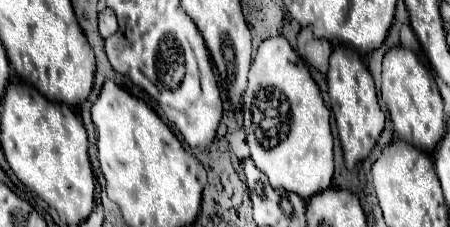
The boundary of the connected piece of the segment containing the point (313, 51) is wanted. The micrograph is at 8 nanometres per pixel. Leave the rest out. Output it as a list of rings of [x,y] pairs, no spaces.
[[[303,28],[297,38],[297,50],[299,56],[305,60],[305,64],[319,70],[321,74],[327,72],[329,56],[333,52],[333,46],[327,40],[317,40],[313,38],[313,32],[309,28]]]

